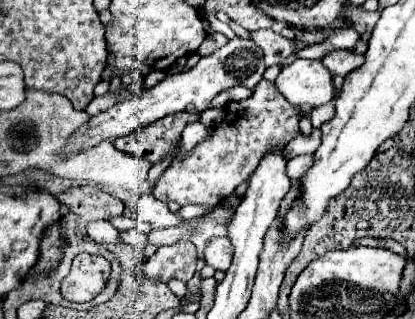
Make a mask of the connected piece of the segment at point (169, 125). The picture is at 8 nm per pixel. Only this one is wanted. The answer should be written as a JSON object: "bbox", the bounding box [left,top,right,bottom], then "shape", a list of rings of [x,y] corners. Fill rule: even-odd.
{"bbox":[114,111,200,165],"shape":[[[180,111],[176,115],[168,115],[168,119],[160,119],[160,123],[142,127],[132,135],[118,137],[114,141],[114,147],[156,165],[174,151],[184,127],[196,121],[200,121],[200,113]]]}

